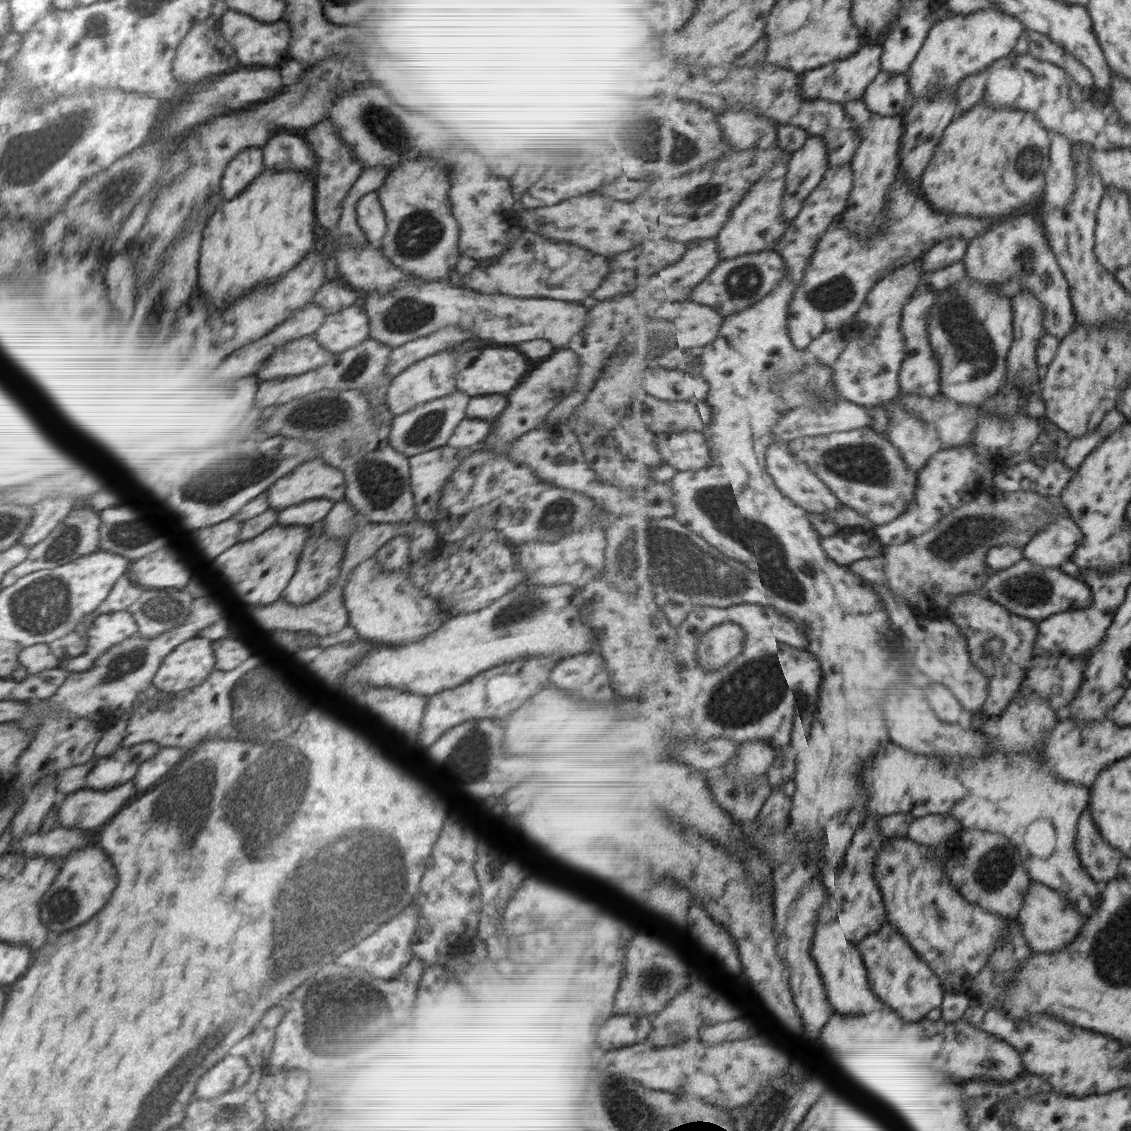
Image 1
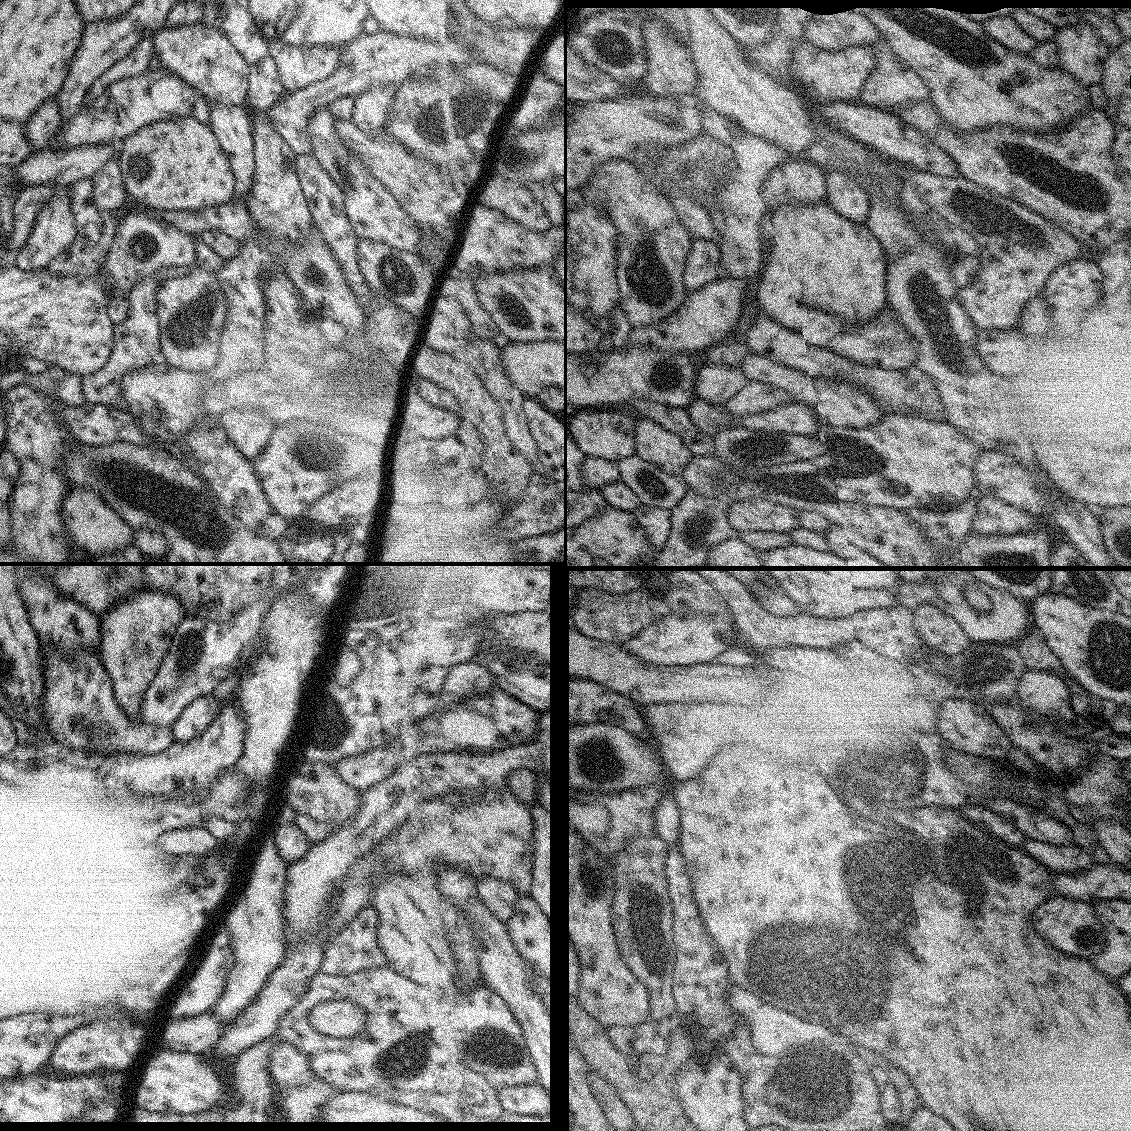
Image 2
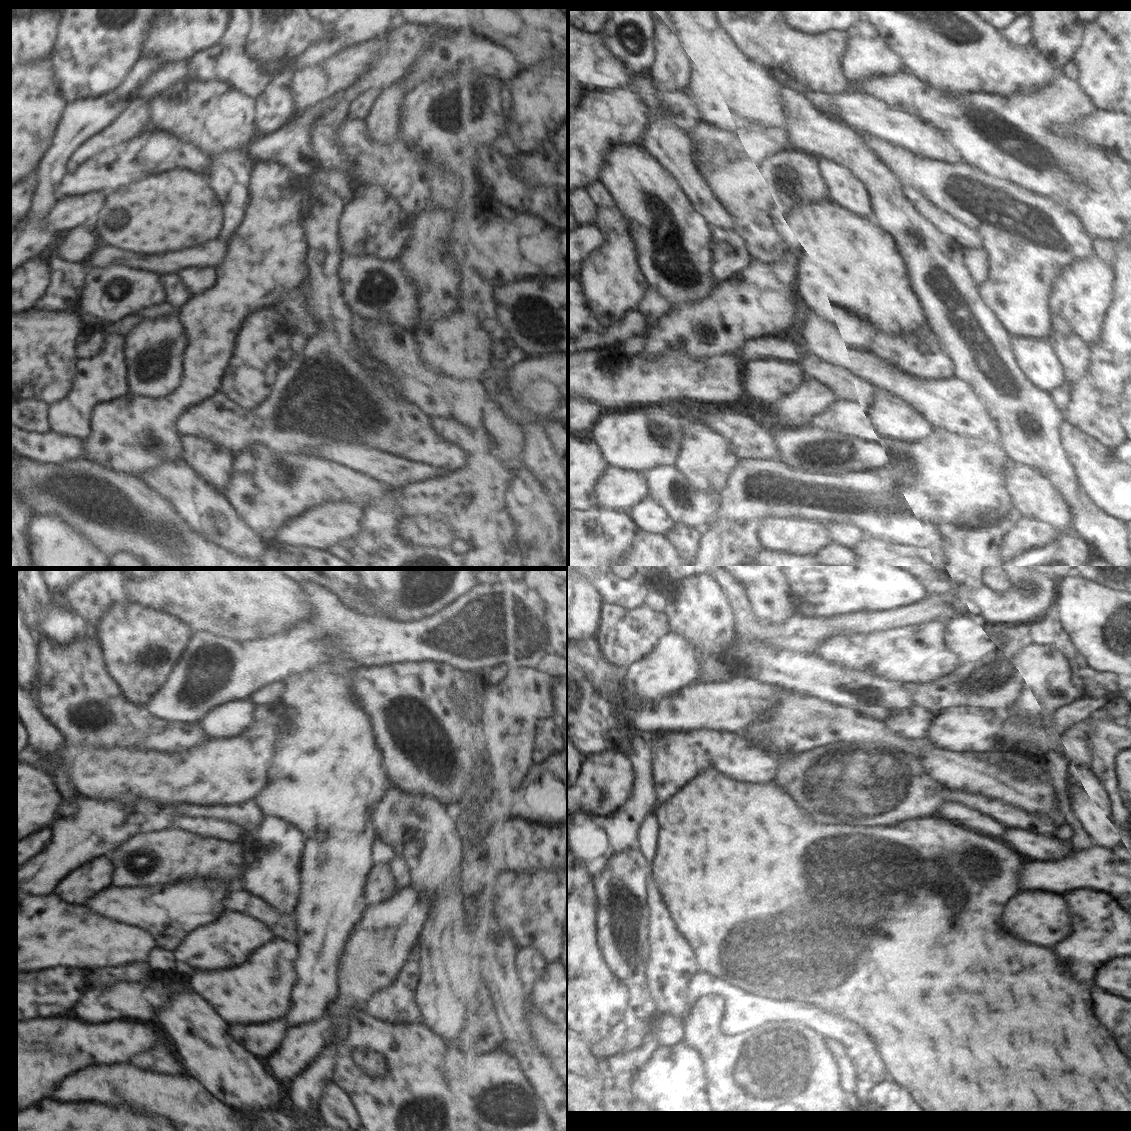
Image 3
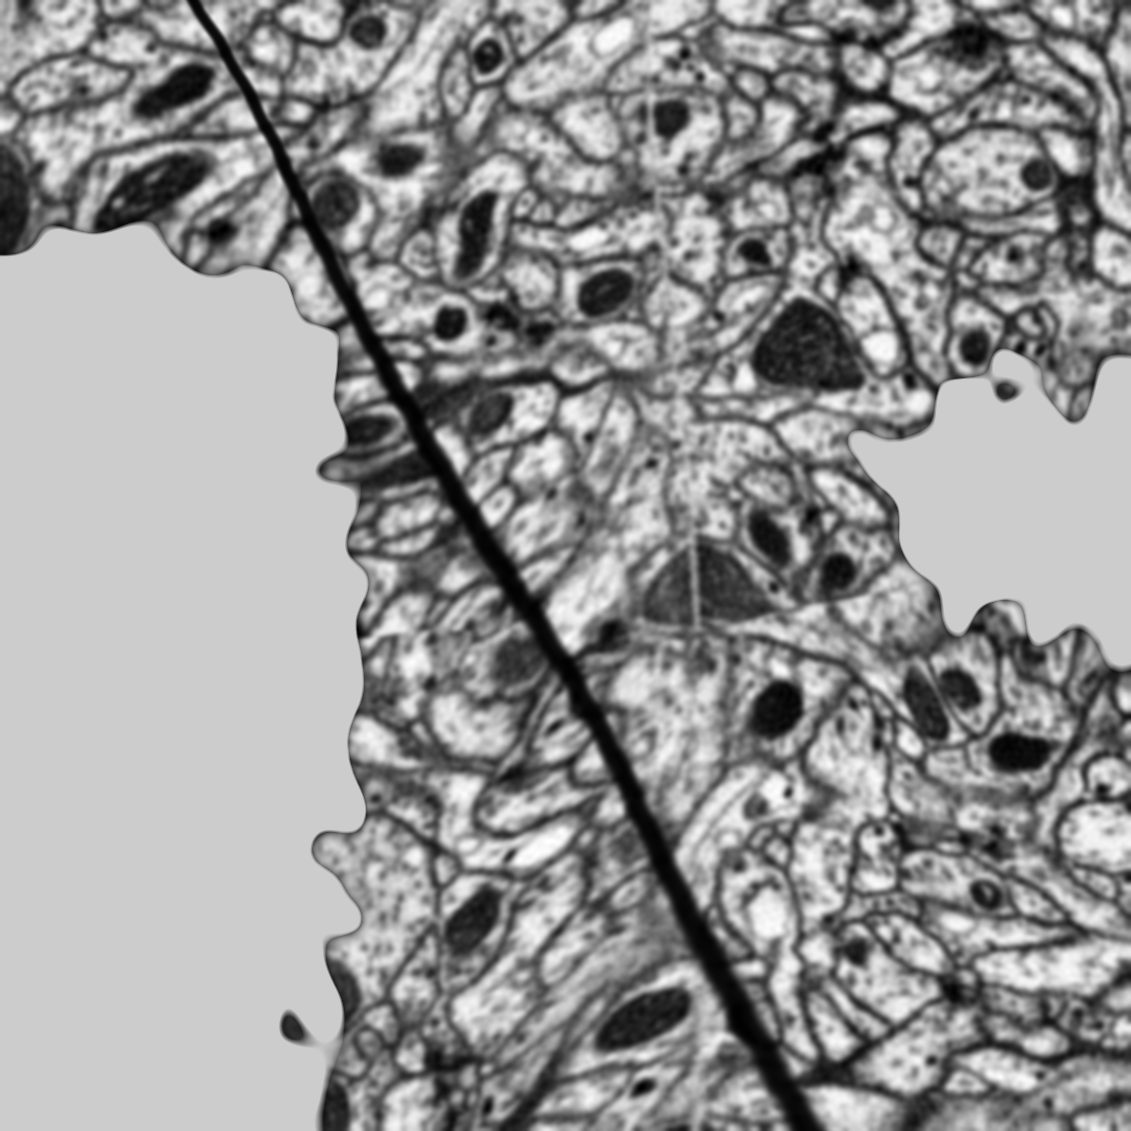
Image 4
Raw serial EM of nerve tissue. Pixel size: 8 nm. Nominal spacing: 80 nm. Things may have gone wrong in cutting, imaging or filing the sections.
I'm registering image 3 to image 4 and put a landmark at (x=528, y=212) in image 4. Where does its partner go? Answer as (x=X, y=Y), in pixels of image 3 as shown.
(x=599, y=209)

